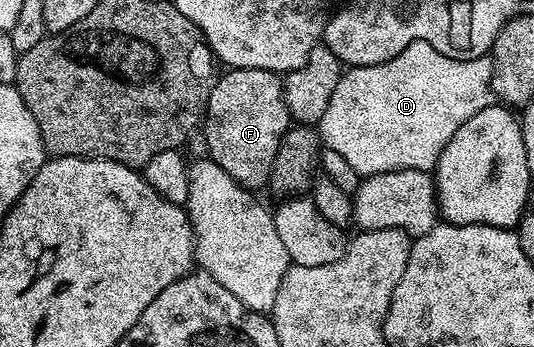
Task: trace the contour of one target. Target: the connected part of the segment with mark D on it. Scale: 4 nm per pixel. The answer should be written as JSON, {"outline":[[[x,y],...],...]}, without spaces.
{"outline":[[[429,43],[407,45],[407,49],[403,49],[403,53],[399,53],[386,63],[367,65],[366,67],[349,67],[342,70],[339,85],[335,85],[335,93],[331,93],[331,101],[327,101],[327,113],[323,113],[319,124],[321,142],[328,150],[340,153],[354,167],[355,173],[359,173],[363,177],[387,173],[388,171],[398,171],[399,169],[419,169],[420,171],[432,172],[436,168],[447,141],[451,141],[451,137],[455,137],[455,129],[459,129],[459,125],[463,125],[463,121],[471,121],[471,117],[475,117],[475,113],[494,106],[495,96],[493,86],[491,86],[492,76],[493,60],[489,55],[480,55],[478,59],[452,59],[443,53],[439,53]]]}

